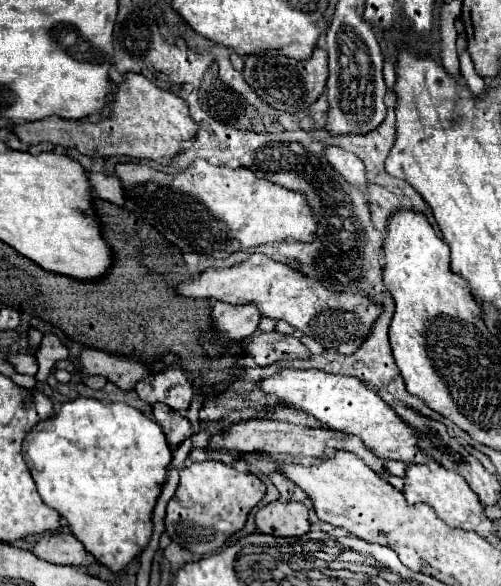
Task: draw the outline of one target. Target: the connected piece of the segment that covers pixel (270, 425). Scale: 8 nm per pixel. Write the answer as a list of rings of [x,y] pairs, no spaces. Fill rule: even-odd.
[[[248,420],[248,422],[232,424],[230,430],[226,430],[224,438],[212,436],[212,442],[208,444],[208,448],[224,448],[224,450],[234,450],[234,452],[292,454],[292,456],[294,456],[294,448],[298,448],[298,456],[304,454],[304,456],[314,456],[314,458],[324,458],[324,456],[330,458],[336,450],[344,450],[344,452],[358,454],[378,474],[386,474],[384,462],[380,462],[380,458],[376,458],[376,454],[372,454],[372,450],[368,450],[358,438],[352,438],[352,436],[340,434],[340,432],[332,432],[332,430],[324,430],[324,428],[320,428],[320,430],[306,428],[306,426],[296,426],[296,424],[278,422],[278,420]]]

